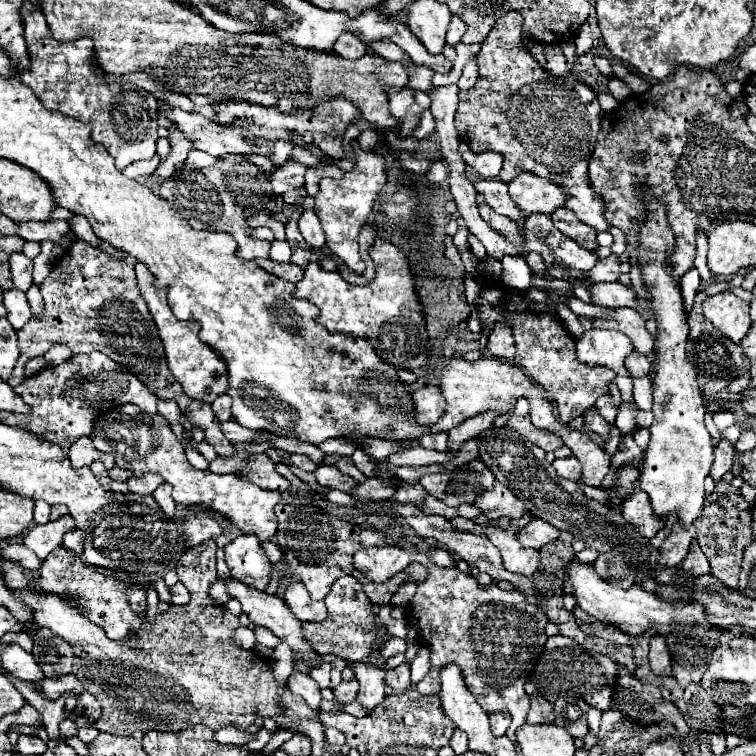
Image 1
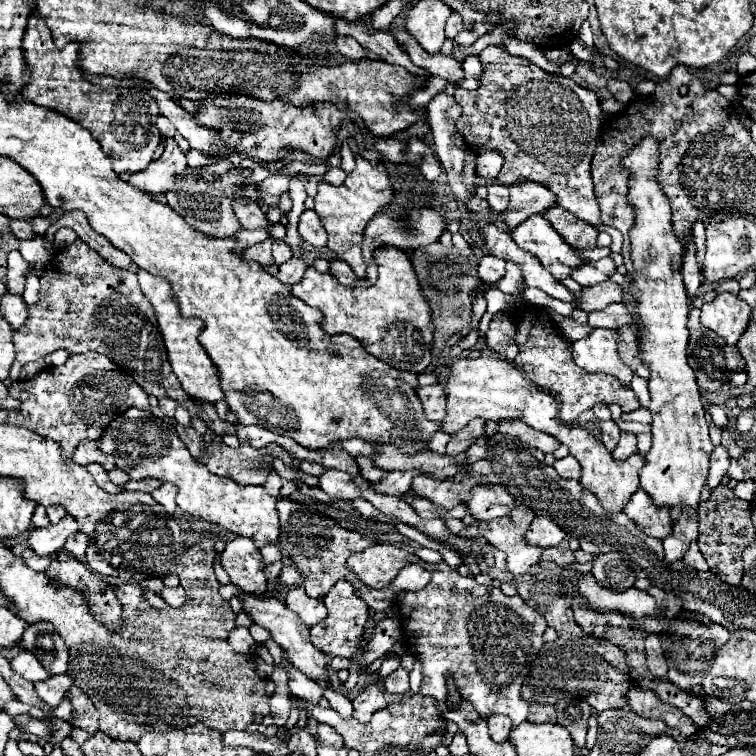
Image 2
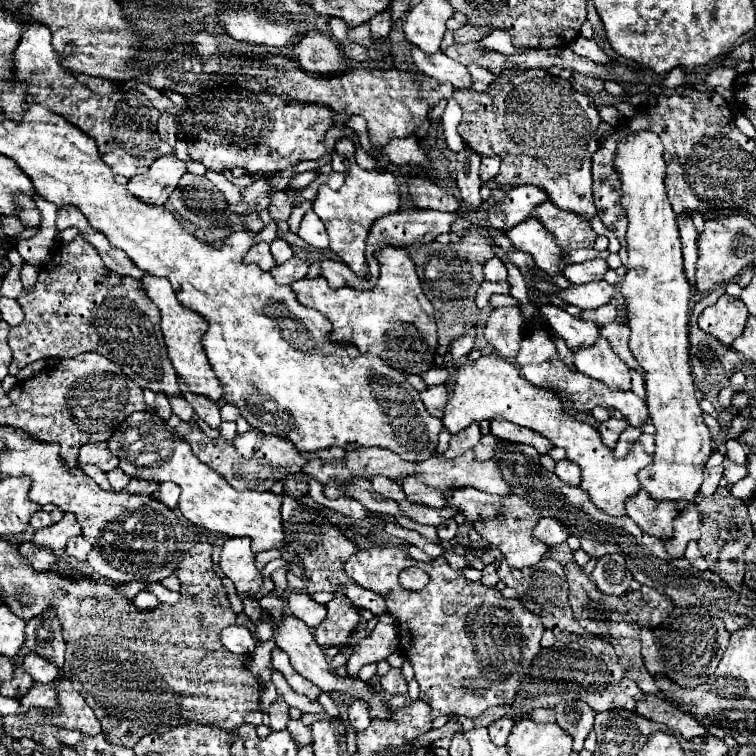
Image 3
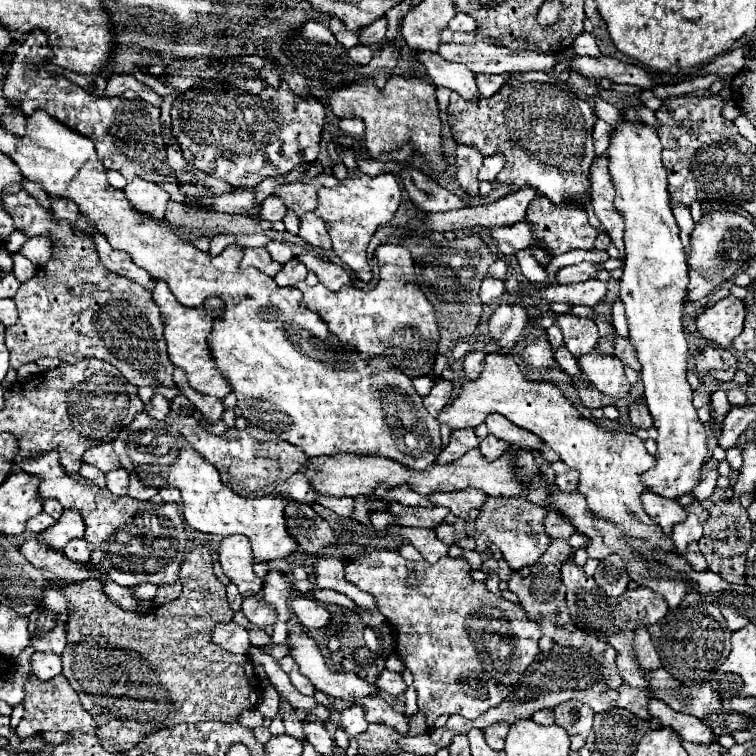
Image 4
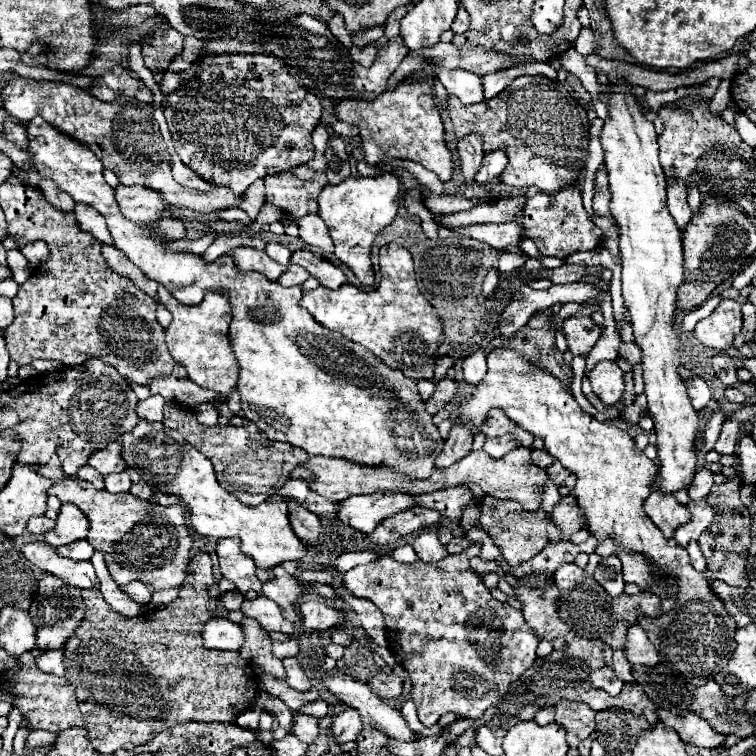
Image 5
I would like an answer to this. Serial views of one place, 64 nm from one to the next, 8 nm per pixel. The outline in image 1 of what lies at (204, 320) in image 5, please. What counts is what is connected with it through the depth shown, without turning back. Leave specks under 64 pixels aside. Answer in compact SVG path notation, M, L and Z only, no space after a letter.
M136 262L134 268L136 268L136 278L138 278L138 288L142 292L142 298L150 306L150 314L152 314L152 318L156 322L156 328L158 328L158 334L162 338L170 372L176 376L176 380L182 384L182 388L188 396L212 404L216 396L220 396L228 390L226 364L222 362L222 358L210 346L200 342L200 338L198 338L200 324L198 322L192 322L192 320L180 322L172 314L172 308L168 306L168 300L166 300L166 290L154 286L154 276L150 274L150 270L142 262Z

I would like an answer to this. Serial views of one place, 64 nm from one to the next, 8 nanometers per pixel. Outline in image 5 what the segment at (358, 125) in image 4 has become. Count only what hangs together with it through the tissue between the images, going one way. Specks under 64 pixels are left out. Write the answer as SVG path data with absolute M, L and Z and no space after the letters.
M340 120L332 122L332 130L334 130L334 134L338 134L338 136L350 136L350 138L358 136L358 130L356 130L356 126L348 126L348 124L340 122Z

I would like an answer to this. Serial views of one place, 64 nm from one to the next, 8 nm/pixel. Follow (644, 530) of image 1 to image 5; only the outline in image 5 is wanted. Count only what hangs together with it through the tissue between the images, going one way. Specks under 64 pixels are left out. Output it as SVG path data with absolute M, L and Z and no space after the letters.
M656 490L646 498L644 510L666 538L672 538L674 530L690 520L686 506L678 504L674 496L660 496L660 492Z

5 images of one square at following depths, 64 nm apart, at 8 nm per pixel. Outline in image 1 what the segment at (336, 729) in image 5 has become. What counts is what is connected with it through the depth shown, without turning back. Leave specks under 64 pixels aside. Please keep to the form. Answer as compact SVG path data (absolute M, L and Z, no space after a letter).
M350 662L348 664L358 682L360 682L360 690L358 690L358 696L356 700L362 704L362 708L366 710L374 710L378 704L384 702L384 690L386 690L386 684L384 684L384 668L378 668L374 664L364 664L364 662Z

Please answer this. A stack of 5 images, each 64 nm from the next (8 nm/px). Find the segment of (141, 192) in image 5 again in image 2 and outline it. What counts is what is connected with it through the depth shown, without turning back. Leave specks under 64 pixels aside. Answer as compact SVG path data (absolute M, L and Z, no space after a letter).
M170 138L164 154L156 162L152 162L144 172L132 174L128 182L134 188L148 192L150 196L158 196L170 192L174 188L176 178L182 176L184 172L186 172L186 156L180 152L178 144Z

